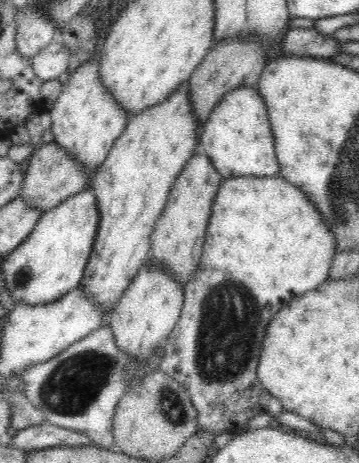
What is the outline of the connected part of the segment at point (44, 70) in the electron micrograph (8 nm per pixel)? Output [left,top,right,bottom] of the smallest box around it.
[31,43,70,81]

